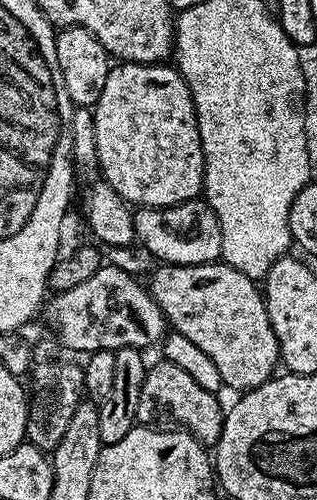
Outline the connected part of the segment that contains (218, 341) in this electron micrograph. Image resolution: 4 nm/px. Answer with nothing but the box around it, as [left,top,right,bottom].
[147,260,281,392]

